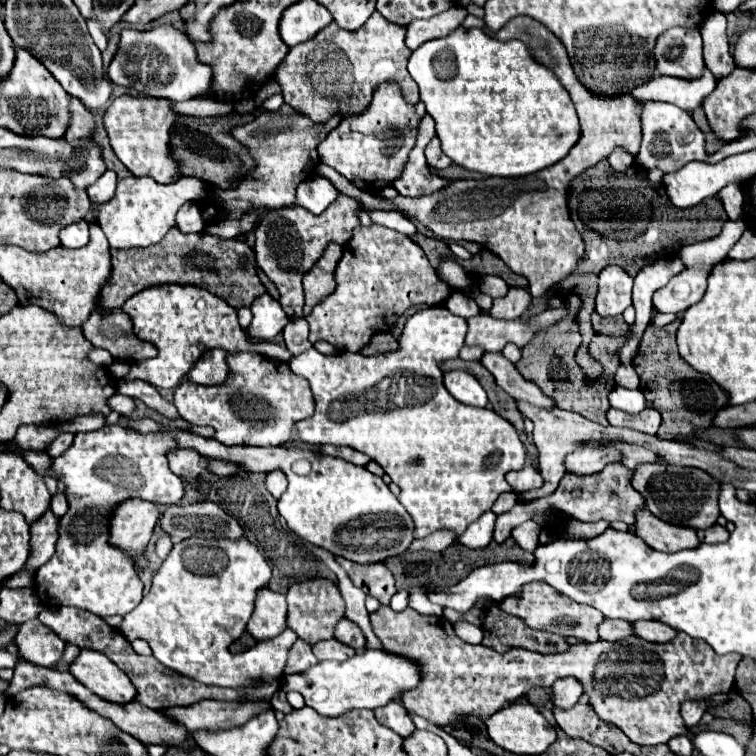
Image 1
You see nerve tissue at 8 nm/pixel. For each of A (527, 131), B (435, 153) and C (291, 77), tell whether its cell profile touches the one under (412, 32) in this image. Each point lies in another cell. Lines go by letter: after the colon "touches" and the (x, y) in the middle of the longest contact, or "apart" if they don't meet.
A: touches (437, 37)
B: apart
C: touches (405, 42)

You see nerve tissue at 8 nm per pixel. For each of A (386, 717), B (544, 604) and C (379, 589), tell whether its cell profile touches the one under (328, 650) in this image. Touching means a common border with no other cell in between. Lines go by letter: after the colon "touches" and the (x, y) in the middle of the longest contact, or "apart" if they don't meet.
A: apart
B: apart
C: apart

